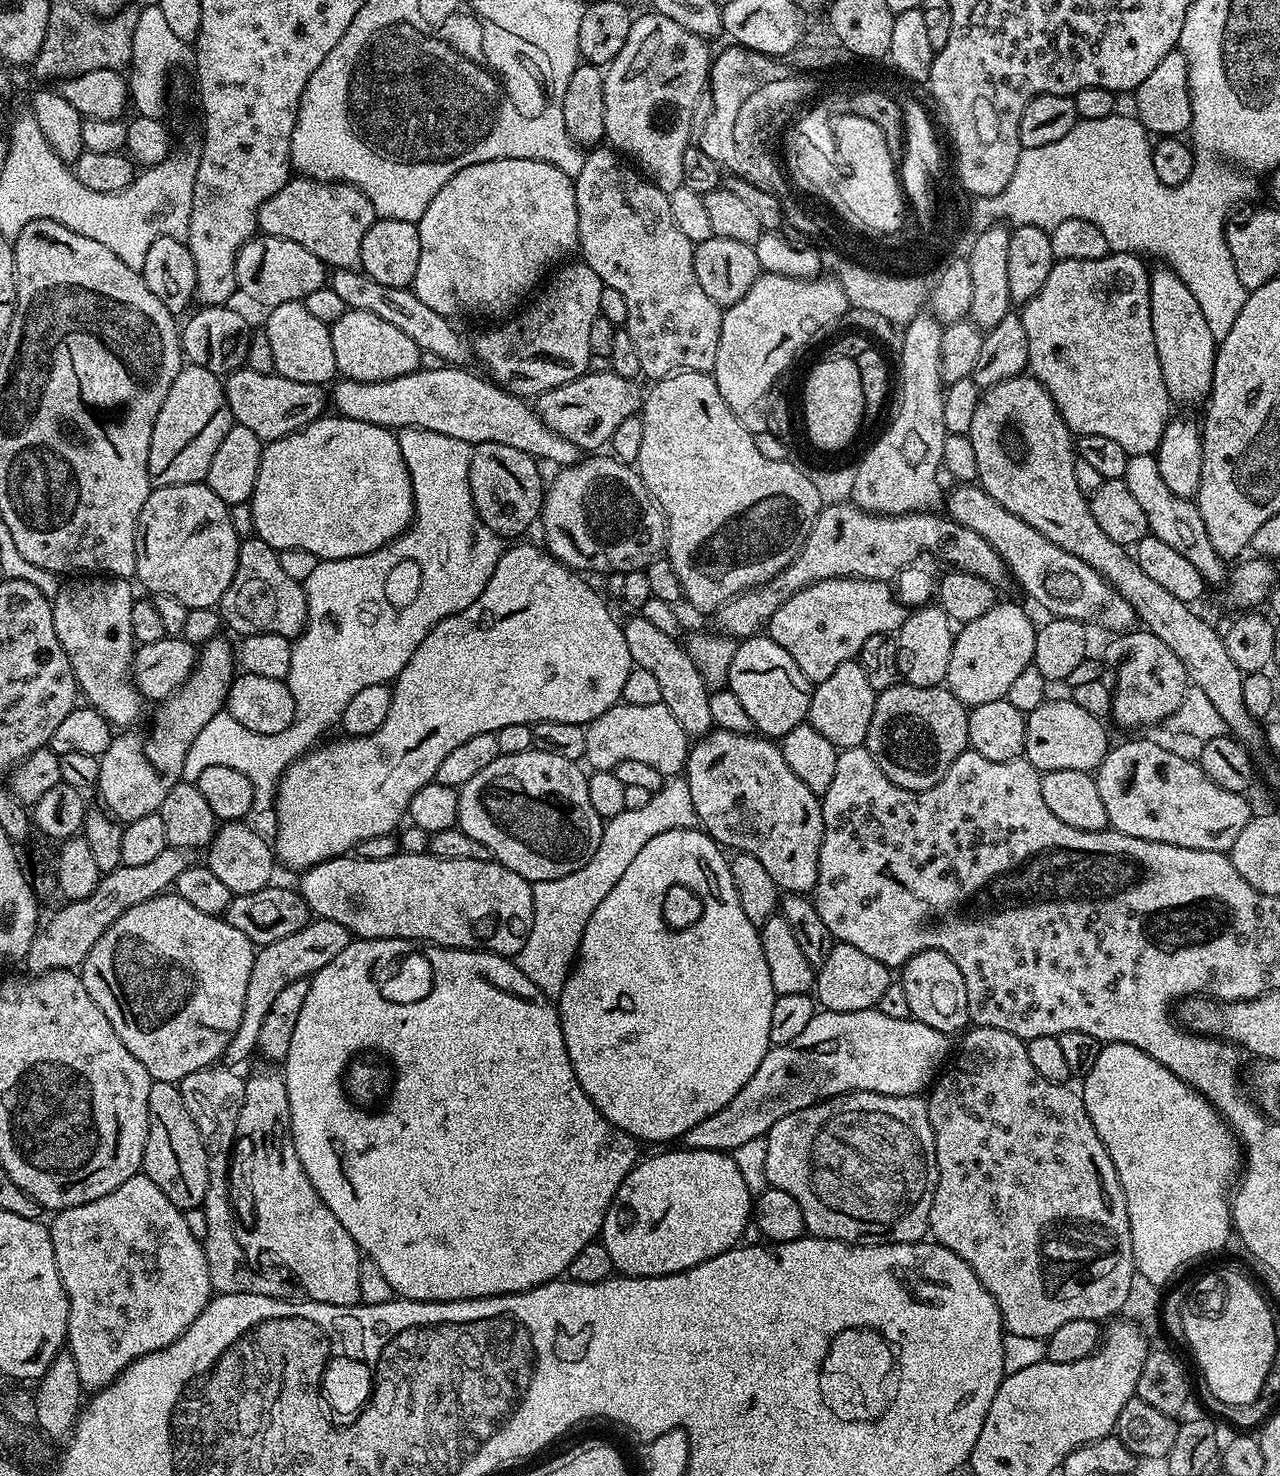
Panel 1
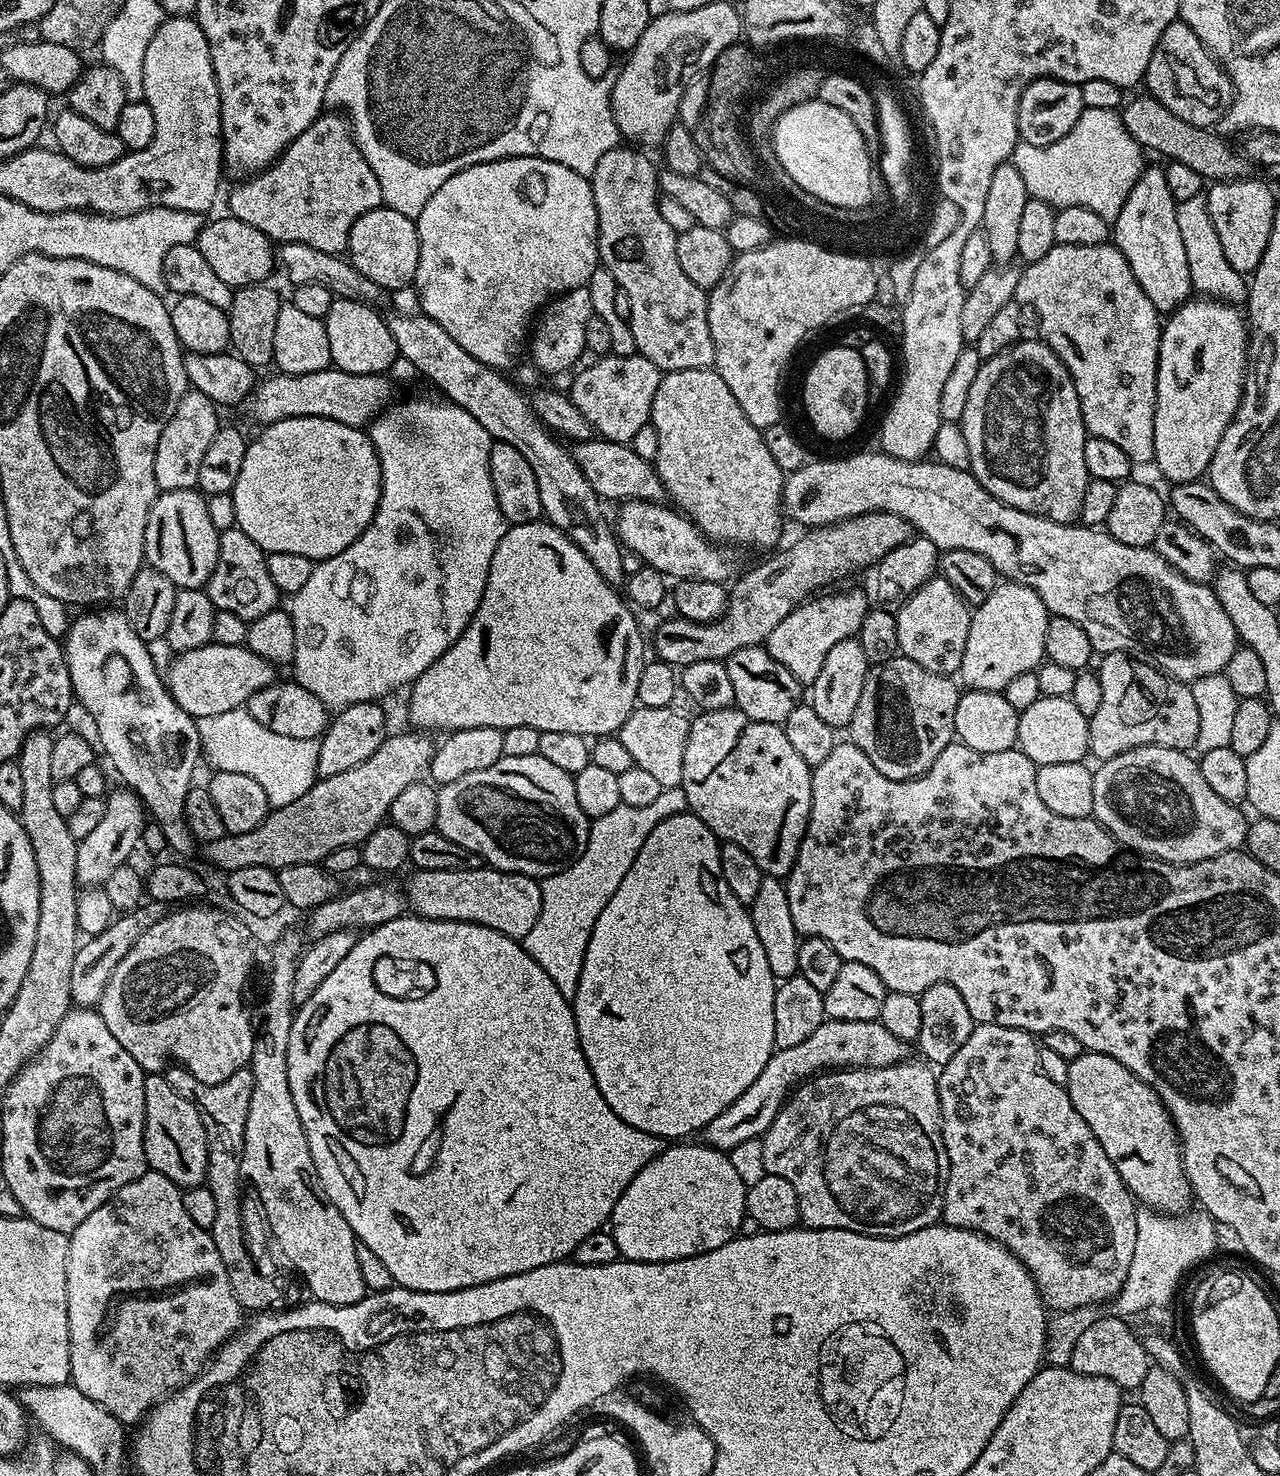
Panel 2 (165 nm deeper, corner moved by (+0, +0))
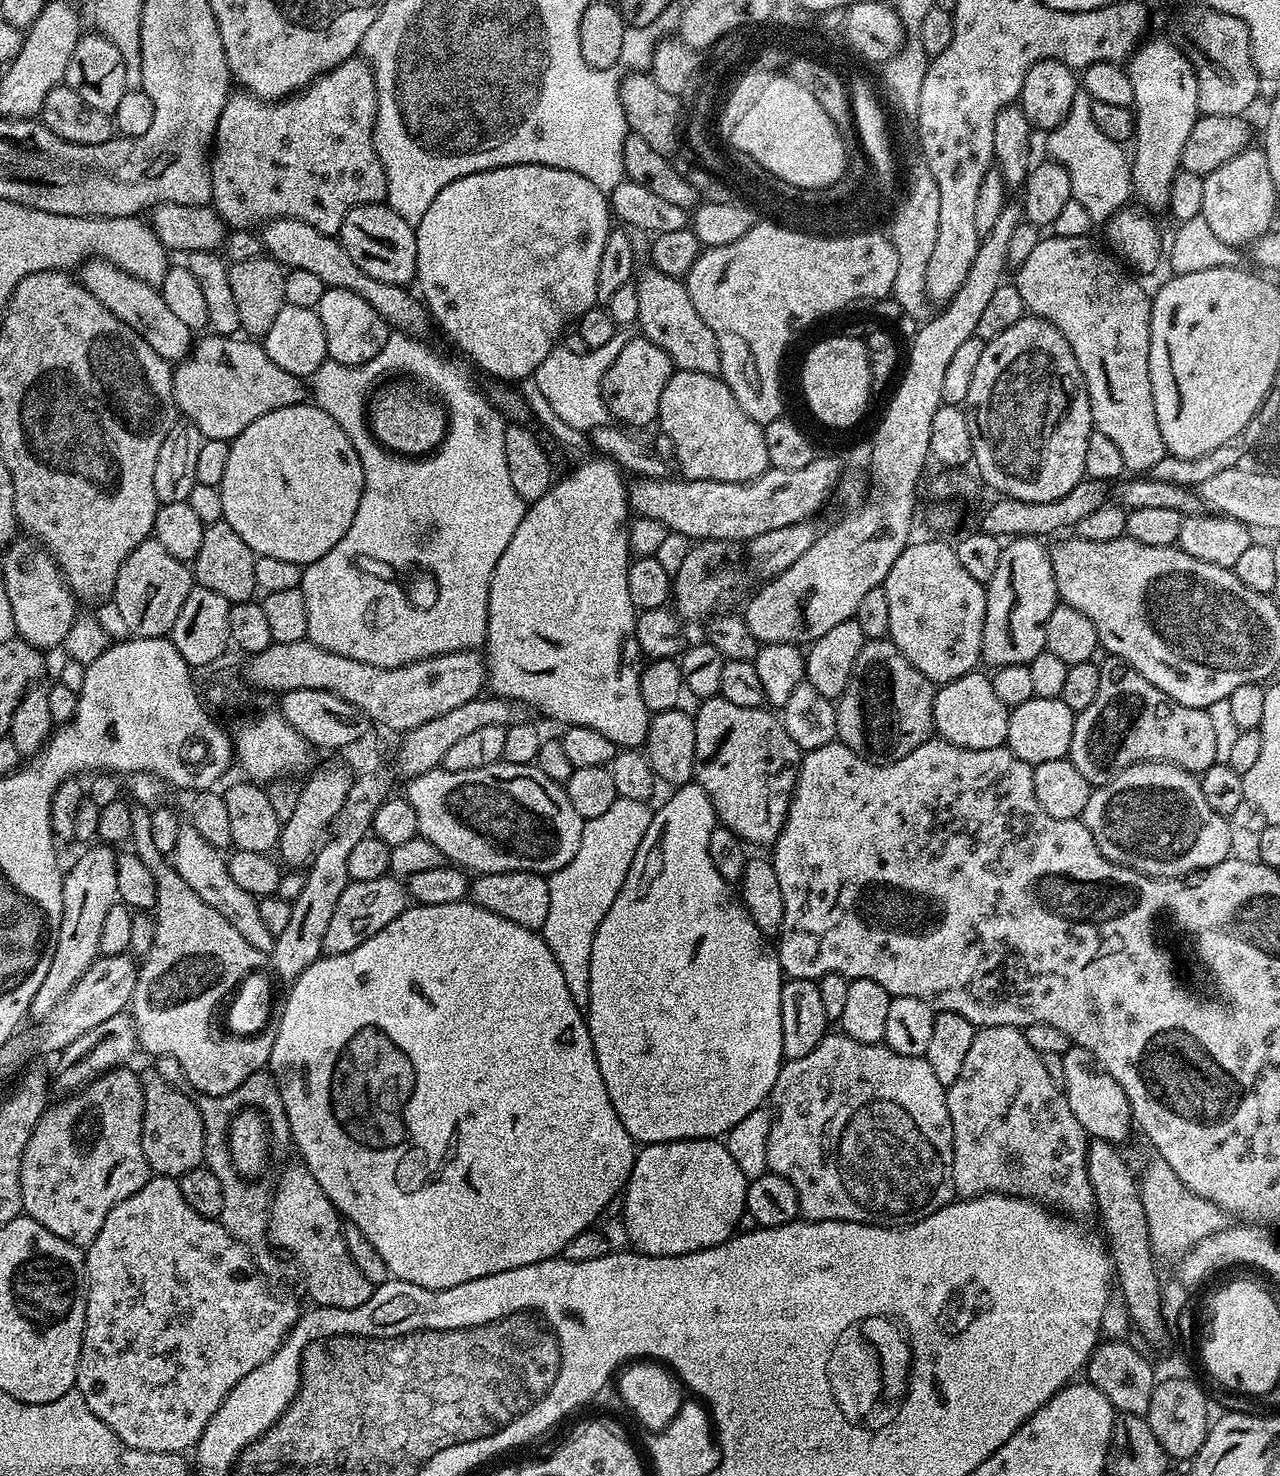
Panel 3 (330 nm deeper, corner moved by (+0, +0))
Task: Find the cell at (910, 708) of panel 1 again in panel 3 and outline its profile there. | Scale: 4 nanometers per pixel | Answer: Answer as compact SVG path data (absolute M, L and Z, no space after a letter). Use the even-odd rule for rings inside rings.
M891 639L865 640L852 667L848 689L841 694L836 704L836 735L839 743L877 764L893 764L896 760L906 758L910 750L918 750L918 746L922 746L922 742L933 735L932 711L936 689L937 685L911 664Z

